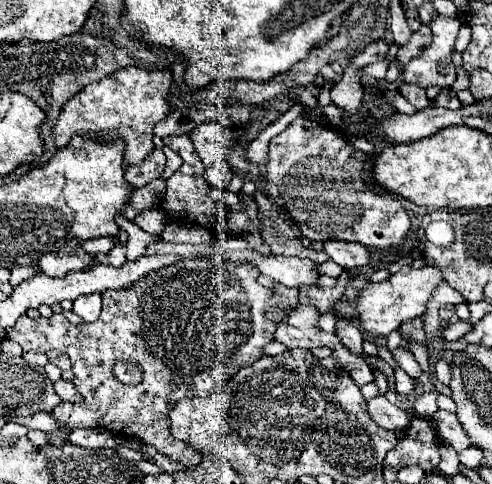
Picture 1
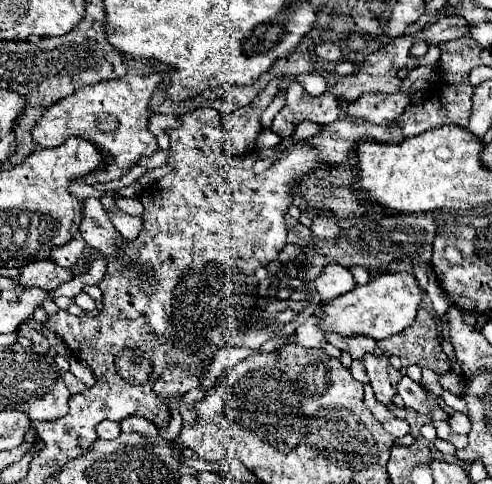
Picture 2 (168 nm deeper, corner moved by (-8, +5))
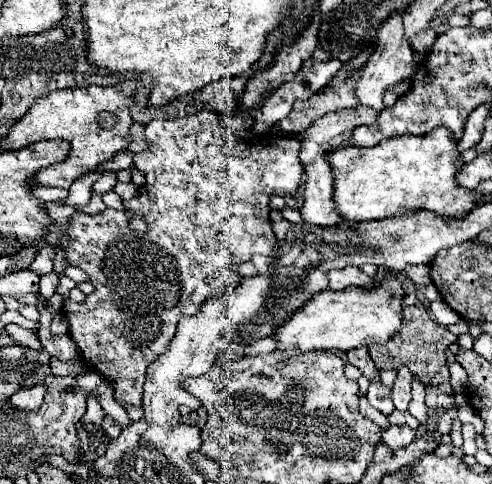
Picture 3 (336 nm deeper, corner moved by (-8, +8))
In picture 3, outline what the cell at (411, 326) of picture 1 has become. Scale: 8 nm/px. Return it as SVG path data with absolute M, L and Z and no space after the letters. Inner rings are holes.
M410 294L410 296L404 296L402 300L402 328L388 340L388 344L372 346L368 348L368 352L378 370L398 370L400 366L406 366L412 372L412 376L422 384L438 386L450 380L444 352L454 342L456 342L456 336L448 332L446 326L436 324L430 312L422 306L422 302L414 294Z

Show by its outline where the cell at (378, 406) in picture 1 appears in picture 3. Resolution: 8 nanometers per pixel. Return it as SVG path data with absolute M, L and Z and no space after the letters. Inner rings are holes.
M388 426L384 430L384 436L382 436L382 442L388 446L388 448L406 448L412 440L414 440L416 432L410 428L410 426Z

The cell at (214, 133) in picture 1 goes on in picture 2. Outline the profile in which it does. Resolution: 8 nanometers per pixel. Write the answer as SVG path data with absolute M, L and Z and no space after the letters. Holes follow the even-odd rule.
M272 79L264 91L246 107L240 107L232 111L230 115L222 117L222 125L226 131L226 141L224 141L224 153L226 155L246 155L254 149L254 141L258 133L262 131L260 125L260 115L266 111L266 107L272 103L272 99L278 93L278 79Z

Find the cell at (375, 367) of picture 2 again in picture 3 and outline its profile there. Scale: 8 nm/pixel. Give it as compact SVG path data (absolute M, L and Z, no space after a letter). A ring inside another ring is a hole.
M372 382L366 398L368 398L368 402L370 402L376 410L380 410L384 416L388 416L388 414L394 410L394 404L392 404L392 398L390 398L390 388L384 386L382 382Z

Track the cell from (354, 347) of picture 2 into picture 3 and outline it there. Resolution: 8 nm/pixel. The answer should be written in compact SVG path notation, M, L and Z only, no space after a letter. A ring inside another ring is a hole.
M358 348L358 350L352 350L352 352L346 352L346 360L350 364L354 364L370 382L378 382L380 380L378 370L372 364L372 358L368 354L368 348Z

